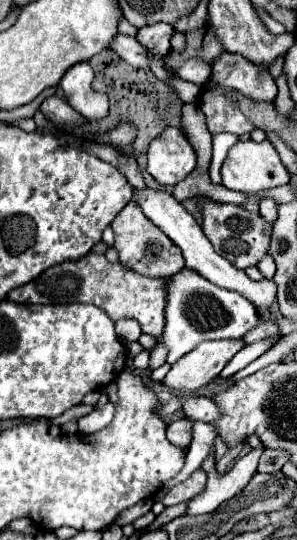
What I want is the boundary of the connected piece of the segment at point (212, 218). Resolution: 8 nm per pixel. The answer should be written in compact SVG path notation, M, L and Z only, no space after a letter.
M204 203L200 207L202 213L202 229L204 235L210 239L212 247L226 257L234 267L238 269L246 269L256 265L264 253L268 253L268 245L270 245L270 233L272 227L264 223L264 219L258 213L250 213L244 207L238 205L222 205L222 203Z

